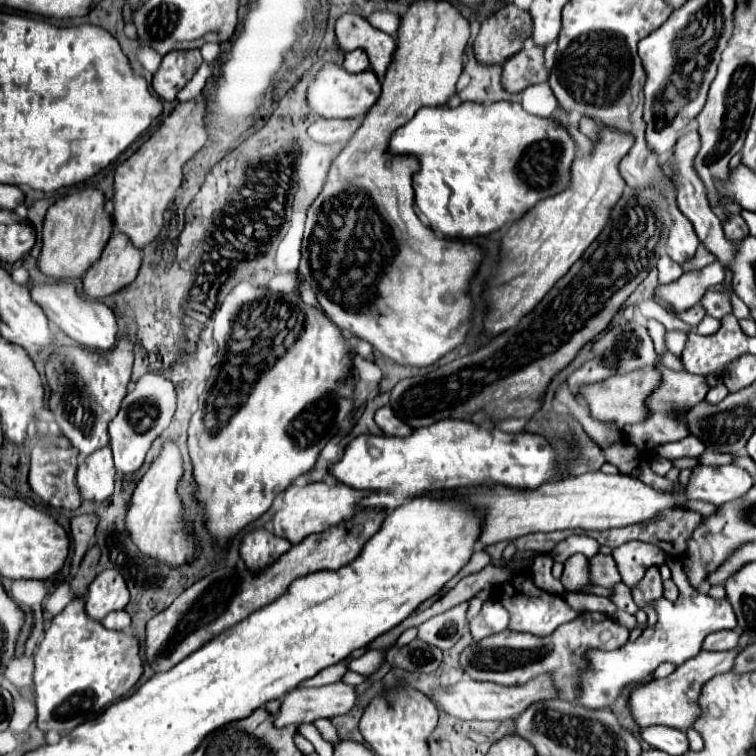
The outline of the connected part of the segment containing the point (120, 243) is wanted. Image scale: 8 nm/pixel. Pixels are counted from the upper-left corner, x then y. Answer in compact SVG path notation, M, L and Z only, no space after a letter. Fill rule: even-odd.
M115 232L107 242L101 258L87 270L83 278L85 296L99 300L103 296L115 294L137 278L139 268L141 250L135 248L125 234Z

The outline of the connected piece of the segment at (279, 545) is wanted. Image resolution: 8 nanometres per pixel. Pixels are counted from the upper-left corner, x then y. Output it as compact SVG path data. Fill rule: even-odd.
M261 528L261 530L253 530L243 538L241 558L245 560L249 570L261 572L265 566L271 566L289 548L291 544L285 538L277 538L271 530Z

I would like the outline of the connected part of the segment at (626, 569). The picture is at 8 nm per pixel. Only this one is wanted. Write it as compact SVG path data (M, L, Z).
M627 542L613 550L613 558L627 586L635 586L649 566L665 564L667 556L661 554L659 546L645 542Z

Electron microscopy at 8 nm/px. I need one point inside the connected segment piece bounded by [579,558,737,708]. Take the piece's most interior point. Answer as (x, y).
(682, 625)

